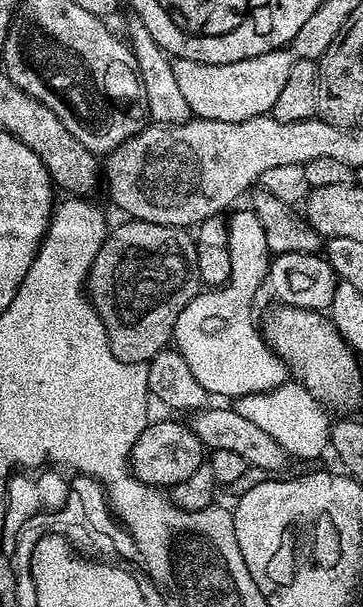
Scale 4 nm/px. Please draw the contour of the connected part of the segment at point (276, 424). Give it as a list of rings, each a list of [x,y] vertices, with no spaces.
[[[287,380],[273,390],[259,390],[236,399],[235,409],[247,416],[247,420],[255,420],[263,432],[275,436],[275,440],[279,440],[279,444],[289,453],[290,459],[317,458],[324,450],[330,449],[331,418],[325,415],[326,407],[296,380]]]

